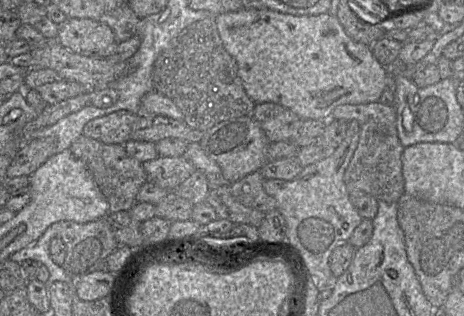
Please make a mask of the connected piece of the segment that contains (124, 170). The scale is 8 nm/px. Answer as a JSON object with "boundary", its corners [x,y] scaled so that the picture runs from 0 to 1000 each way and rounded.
{"boundary":[[[179,427],[149,465],[149,475],[159,497],[185,522],[213,601],[233,636],[235,674],[282,665],[295,639],[302,595],[317,576],[308,516],[278,494],[267,459],[226,456]]]}

